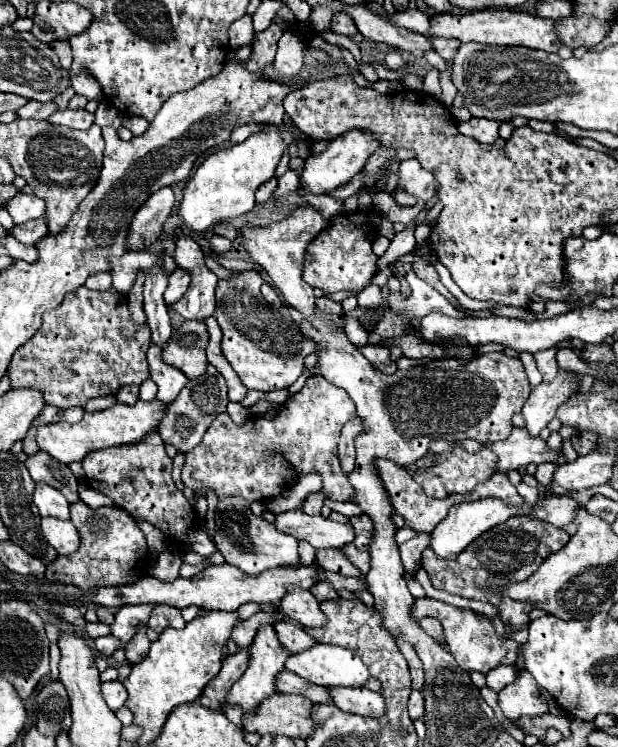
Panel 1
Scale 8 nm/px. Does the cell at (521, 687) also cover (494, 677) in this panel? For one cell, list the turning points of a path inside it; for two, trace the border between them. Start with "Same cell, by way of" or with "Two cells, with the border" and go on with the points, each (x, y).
Two cells, with the border (497, 692), (501, 691), (501, 689), (504, 689), (507, 685), (510, 685), (516, 678)

